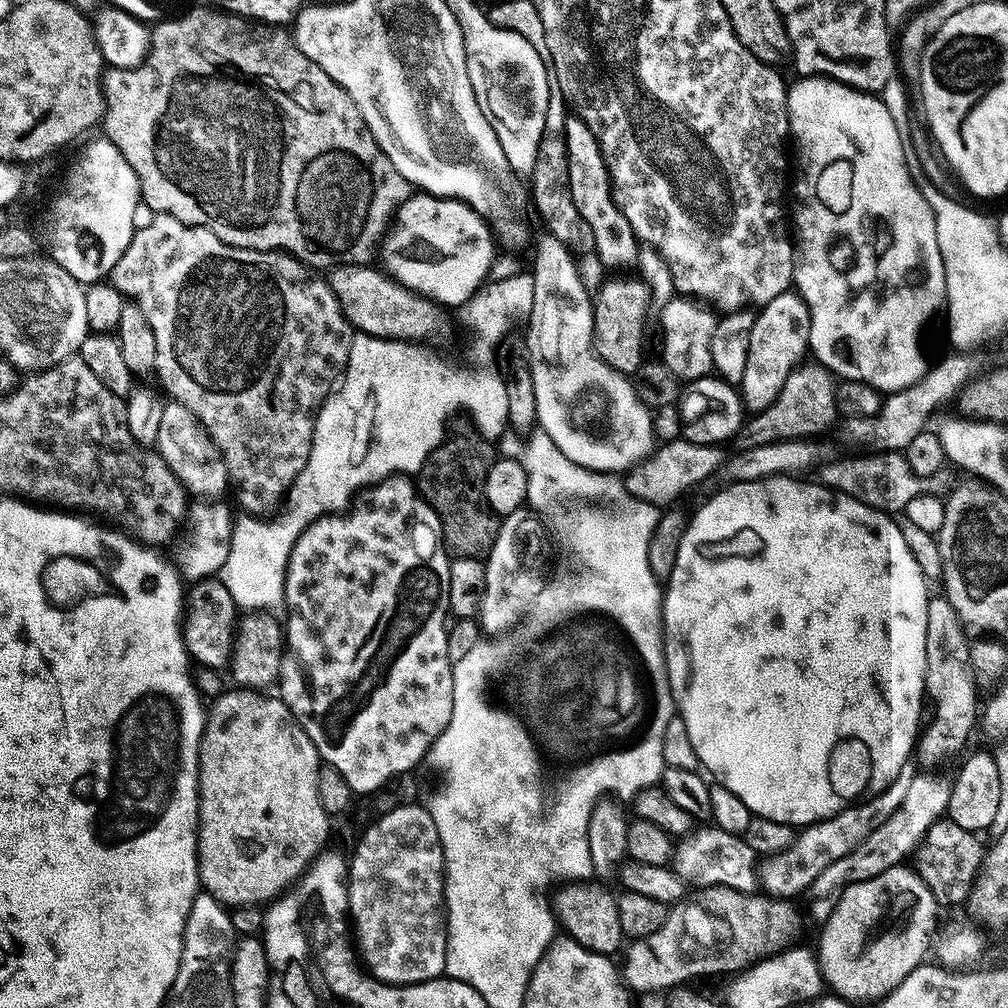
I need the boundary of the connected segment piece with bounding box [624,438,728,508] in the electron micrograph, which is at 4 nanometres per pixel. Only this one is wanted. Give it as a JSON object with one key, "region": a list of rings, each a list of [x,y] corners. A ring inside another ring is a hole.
{"region":[[[683,438],[667,441],[649,459],[636,465],[625,475],[628,493],[657,508],[669,507],[686,490],[708,479],[727,463],[728,452],[725,450],[725,447],[719,445],[690,443]]]}

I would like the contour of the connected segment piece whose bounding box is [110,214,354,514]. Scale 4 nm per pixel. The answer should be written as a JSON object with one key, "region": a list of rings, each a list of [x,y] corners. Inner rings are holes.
{"region":[[[159,214],[151,217],[148,225],[137,227],[132,233],[130,246],[126,246],[126,254],[118,258],[118,262],[112,271],[110,282],[131,303],[139,306],[154,332],[157,343],[157,358],[154,369],[155,375],[160,375],[159,387],[175,403],[186,406],[190,414],[194,414],[202,422],[202,426],[210,434],[214,446],[222,454],[226,462],[229,481],[240,487],[240,504],[243,511],[248,514],[268,514],[273,511],[272,506],[283,499],[285,492],[298,478],[302,466],[306,466],[308,455],[312,449],[312,435],[316,425],[316,413],[324,405],[325,400],[332,395],[337,387],[338,381],[348,369],[350,358],[350,342],[354,335],[352,323],[344,317],[344,311],[340,309],[338,298],[332,293],[327,279],[319,280],[317,273],[295,260],[286,252],[259,252],[249,248],[235,248],[222,238],[218,238],[210,230],[199,228],[193,224],[178,222],[173,216],[161,216]]]}

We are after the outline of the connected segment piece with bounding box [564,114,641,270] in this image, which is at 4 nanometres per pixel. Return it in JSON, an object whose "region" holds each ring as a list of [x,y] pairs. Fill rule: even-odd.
{"region":[[[569,114],[564,127],[566,134],[566,154],[568,155],[568,185],[570,198],[574,198],[574,206],[578,214],[594,233],[594,256],[612,270],[628,270],[633,267],[638,258],[641,241],[637,240],[630,222],[626,222],[626,214],[618,210],[612,197],[612,179],[606,166],[606,158],[600,149],[598,138],[582,122],[582,118]]]}

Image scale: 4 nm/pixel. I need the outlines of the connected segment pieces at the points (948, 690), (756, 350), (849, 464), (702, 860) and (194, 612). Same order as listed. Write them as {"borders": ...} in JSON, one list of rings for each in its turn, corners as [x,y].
{"borders":[[[[946,598],[929,599],[928,613],[926,614],[926,678],[924,679],[924,690],[929,701],[936,703],[936,709],[932,712],[932,721],[923,725],[922,731],[918,736],[918,756],[919,763],[924,766],[932,766],[935,760],[940,760],[944,756],[950,756],[958,751],[972,732],[972,727],[978,724],[978,704],[976,708],[976,684],[978,677],[976,671],[972,669],[970,662],[969,639],[964,633],[962,622],[950,606]]],[[[789,290],[778,294],[778,298],[770,298],[770,302],[759,309],[756,315],[754,330],[750,334],[750,350],[746,360],[746,374],[742,374],[742,382],[739,385],[742,389],[744,405],[749,413],[755,414],[766,410],[772,405],[774,398],[778,398],[786,378],[790,378],[792,371],[809,355],[809,342],[810,310],[806,306],[804,299],[800,297],[799,292]]],[[[887,451],[881,454],[868,455],[870,456],[866,458],[858,456],[854,460],[842,460],[838,464],[827,463],[819,471],[819,483],[823,484],[825,488],[833,488],[836,492],[846,494],[866,506],[878,509],[880,512],[903,513],[910,498],[925,491],[925,481],[911,472],[906,458],[900,452]]],[[[700,826],[683,837],[674,848],[674,870],[685,880],[703,886],[726,886],[739,892],[755,893],[758,888],[758,857],[743,838],[726,834],[715,826]]],[[[219,578],[195,581],[187,593],[186,615],[182,620],[184,645],[188,648],[189,657],[197,665],[200,663],[208,668],[227,669],[232,658],[232,648],[236,645],[237,629],[238,609],[224,583]]]]}

